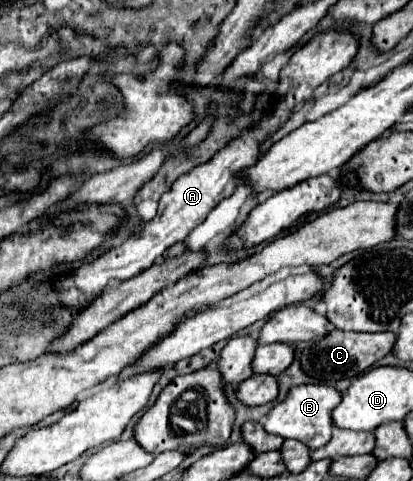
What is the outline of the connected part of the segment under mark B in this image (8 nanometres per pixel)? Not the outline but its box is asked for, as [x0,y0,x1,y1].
[264,384,342,450]

